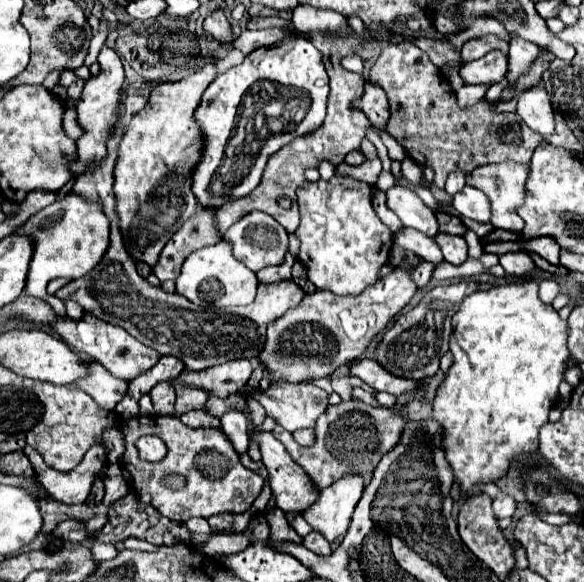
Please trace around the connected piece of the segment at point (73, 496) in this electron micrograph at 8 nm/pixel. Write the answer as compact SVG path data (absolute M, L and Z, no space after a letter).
M96 444L90 448L82 460L82 464L70 472L58 472L58 470L50 468L42 460L42 456L30 446L24 448L24 454L30 458L30 462L38 474L38 482L44 486L46 494L64 504L84 504L90 494L92 482L100 476L100 472L105 466L102 444Z

